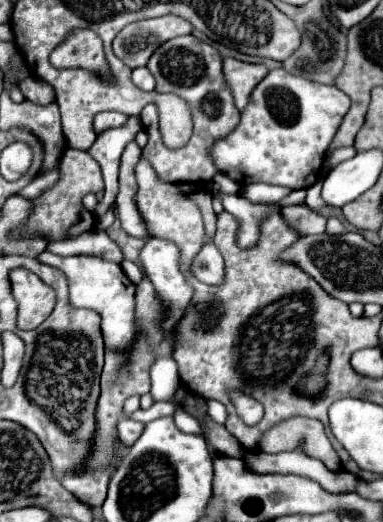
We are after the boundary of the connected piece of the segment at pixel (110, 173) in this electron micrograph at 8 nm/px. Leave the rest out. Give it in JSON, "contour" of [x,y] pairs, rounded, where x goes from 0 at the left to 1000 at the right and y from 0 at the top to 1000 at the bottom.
{"contour":[[[339,222],[332,234],[308,245],[274,249],[269,257],[253,261],[248,276],[227,287],[238,295],[243,307],[258,310],[264,326],[269,326],[269,345],[274,345],[274,368],[269,368],[269,383],[258,387],[248,410],[264,418],[285,395],[300,387],[305,375],[305,326],[311,326],[311,303],[321,284],[352,264],[352,257],[368,249],[368,234],[363,226]]]}

